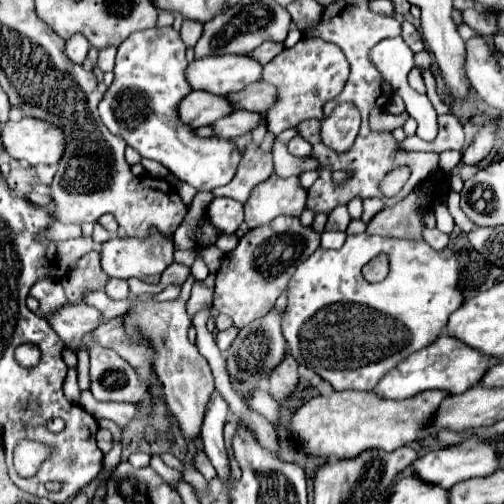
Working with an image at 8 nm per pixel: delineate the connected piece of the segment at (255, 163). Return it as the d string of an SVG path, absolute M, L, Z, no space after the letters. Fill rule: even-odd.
M268 132L262 140L260 146L250 142L242 154L242 159L237 168L237 172L230 184L215 188L215 197L234 198L244 205L250 197L250 190L264 182L272 174L272 144L274 144L274 134Z

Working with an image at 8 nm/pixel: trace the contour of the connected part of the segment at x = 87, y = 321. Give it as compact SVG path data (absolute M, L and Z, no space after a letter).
M66 304L56 316L46 316L56 334L62 338L64 346L78 352L84 334L96 330L102 322L100 310L86 304Z

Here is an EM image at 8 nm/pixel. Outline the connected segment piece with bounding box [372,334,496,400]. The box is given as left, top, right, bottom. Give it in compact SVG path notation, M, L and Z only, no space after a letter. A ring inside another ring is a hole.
M440 334L438 340L434 340L430 346L412 352L406 360L396 364L374 388L372 392L380 398L388 400L404 400L412 398L424 390L446 390L448 394L462 394L468 388L476 386L480 382L480 376L494 366L496 360L484 360L478 352L472 352L472 348L464 348L458 340L452 340L450 336Z

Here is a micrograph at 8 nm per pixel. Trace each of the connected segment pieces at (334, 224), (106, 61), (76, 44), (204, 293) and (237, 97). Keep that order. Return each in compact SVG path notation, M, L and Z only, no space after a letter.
M338 206L330 212L328 216L328 222L326 222L326 230L346 230L350 222L350 214L348 214L348 208L346 206Z
M106 46L106 48L102 48L100 54L98 54L96 66L98 66L102 72L114 70L114 56L116 56L116 46Z
M74 34L72 38L66 40L66 54L76 64L84 62L88 50L90 50L90 44L88 44L88 40L82 34Z
M196 280L194 288L192 288L192 296L188 300L188 314L194 316L206 302L212 302L212 294L214 294L212 288L208 288L208 286L204 286L202 282Z
M262 80L256 84L250 84L240 92L226 96L226 100L232 104L234 110L248 110L258 114L264 114L272 106L274 98L276 98L274 88L270 88L270 84L264 84Z

